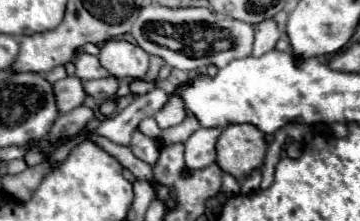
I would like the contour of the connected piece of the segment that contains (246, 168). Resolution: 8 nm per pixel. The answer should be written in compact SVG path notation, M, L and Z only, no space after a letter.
M249 123L227 125L217 139L217 165L235 179L247 177L263 165L267 143L263 133Z

